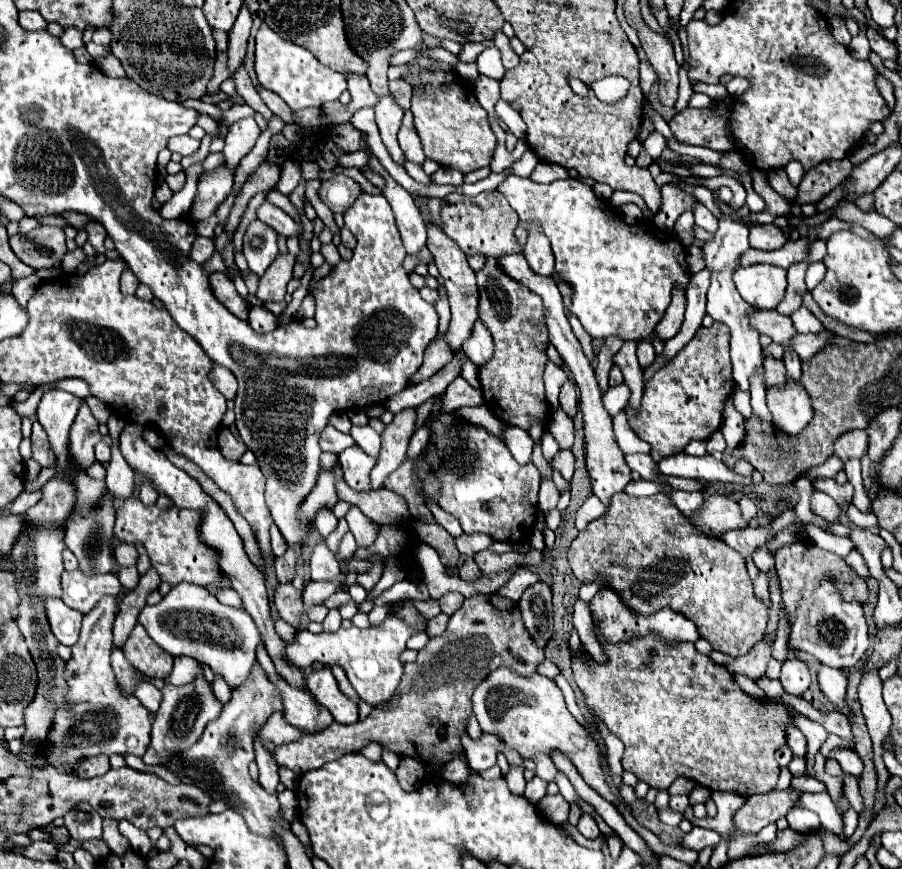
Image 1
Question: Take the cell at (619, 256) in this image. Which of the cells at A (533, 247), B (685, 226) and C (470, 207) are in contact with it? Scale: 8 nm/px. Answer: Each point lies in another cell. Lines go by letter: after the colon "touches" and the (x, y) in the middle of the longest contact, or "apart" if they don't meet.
A: touches (548, 239)
B: touches (679, 239)
C: touches (509, 204)

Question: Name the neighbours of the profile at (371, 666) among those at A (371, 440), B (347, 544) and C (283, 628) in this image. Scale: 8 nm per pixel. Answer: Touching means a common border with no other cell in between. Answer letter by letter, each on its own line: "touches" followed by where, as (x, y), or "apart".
A: apart
B: apart
C: touches (295, 638)

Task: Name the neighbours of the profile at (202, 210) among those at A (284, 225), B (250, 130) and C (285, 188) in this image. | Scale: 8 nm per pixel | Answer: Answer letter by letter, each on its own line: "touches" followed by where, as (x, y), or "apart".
A: apart
B: touches (228, 169)
C: apart

